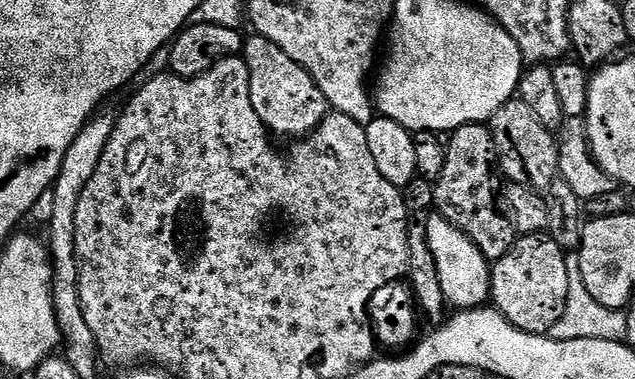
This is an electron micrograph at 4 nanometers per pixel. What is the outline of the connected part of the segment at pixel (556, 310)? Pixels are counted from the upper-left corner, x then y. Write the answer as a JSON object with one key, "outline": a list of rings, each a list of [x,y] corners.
{"outline":[[[547,233],[515,238],[504,257],[493,260],[490,269],[490,297],[495,311],[516,329],[529,335],[549,336],[568,305],[566,251]]]}

